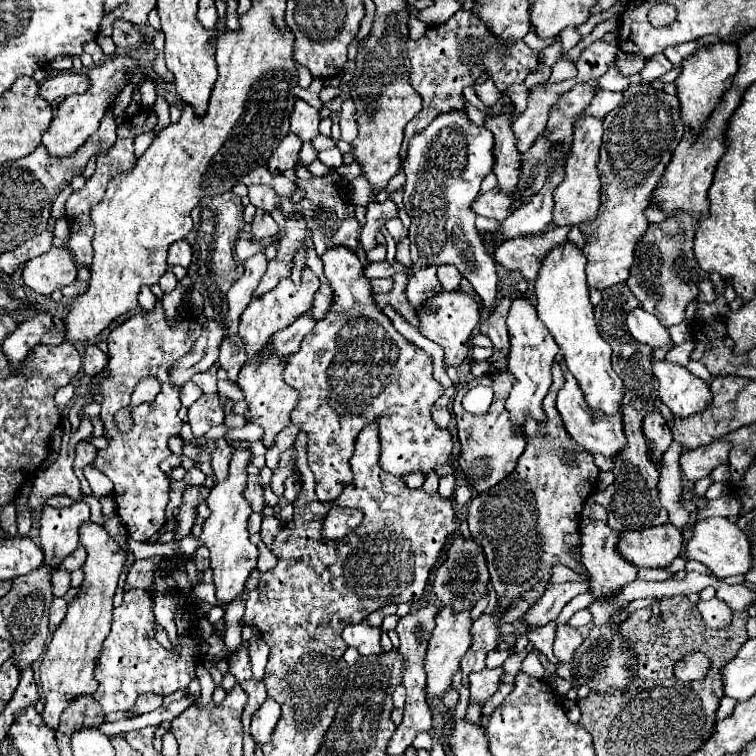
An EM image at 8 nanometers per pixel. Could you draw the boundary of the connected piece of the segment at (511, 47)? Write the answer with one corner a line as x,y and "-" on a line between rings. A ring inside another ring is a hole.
459,10
455,12
445,24
429,26
427,32
419,40
409,40
407,54
411,60
411,86
417,90
417,94
423,98
421,112
405,126
405,138
401,146
401,160
407,156
407,144
409,138
415,132
425,130
429,122
433,122
439,114
453,112
453,110
465,110
463,108
463,88
475,84
477,76
487,74
497,86
501,94
509,88
509,84
525,82
525,78
539,66
539,52
531,50
525,42
501,42
483,22
477,18
477,14

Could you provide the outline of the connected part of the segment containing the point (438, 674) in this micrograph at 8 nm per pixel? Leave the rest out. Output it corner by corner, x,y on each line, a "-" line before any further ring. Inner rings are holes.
451,606
441,608
441,614
437,616
437,626
433,630
433,638
429,640
427,646
427,654
425,654
425,672
427,672
427,682
425,682
425,692
427,698
437,698
443,692
449,690
449,682
451,676
459,670
459,662
463,658
463,654
469,650
471,646
471,618
469,618
469,610
461,612
461,614
453,614

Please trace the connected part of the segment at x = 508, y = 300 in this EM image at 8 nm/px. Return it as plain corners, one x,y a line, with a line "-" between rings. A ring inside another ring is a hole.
509,294
505,298
501,298
497,302
497,306
491,310
489,318
485,322
479,324
479,332
485,334
491,342
495,350
509,350
509,334
507,330
506,318
509,312
509,306
513,304
515,298
519,298
523,294

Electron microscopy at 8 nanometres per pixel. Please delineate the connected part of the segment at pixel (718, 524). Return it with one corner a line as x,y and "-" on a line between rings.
713,516
699,520
693,528
693,538
687,542
683,558
697,560
717,578
727,578
735,574
747,574
753,566
751,544
748,536
727,518

